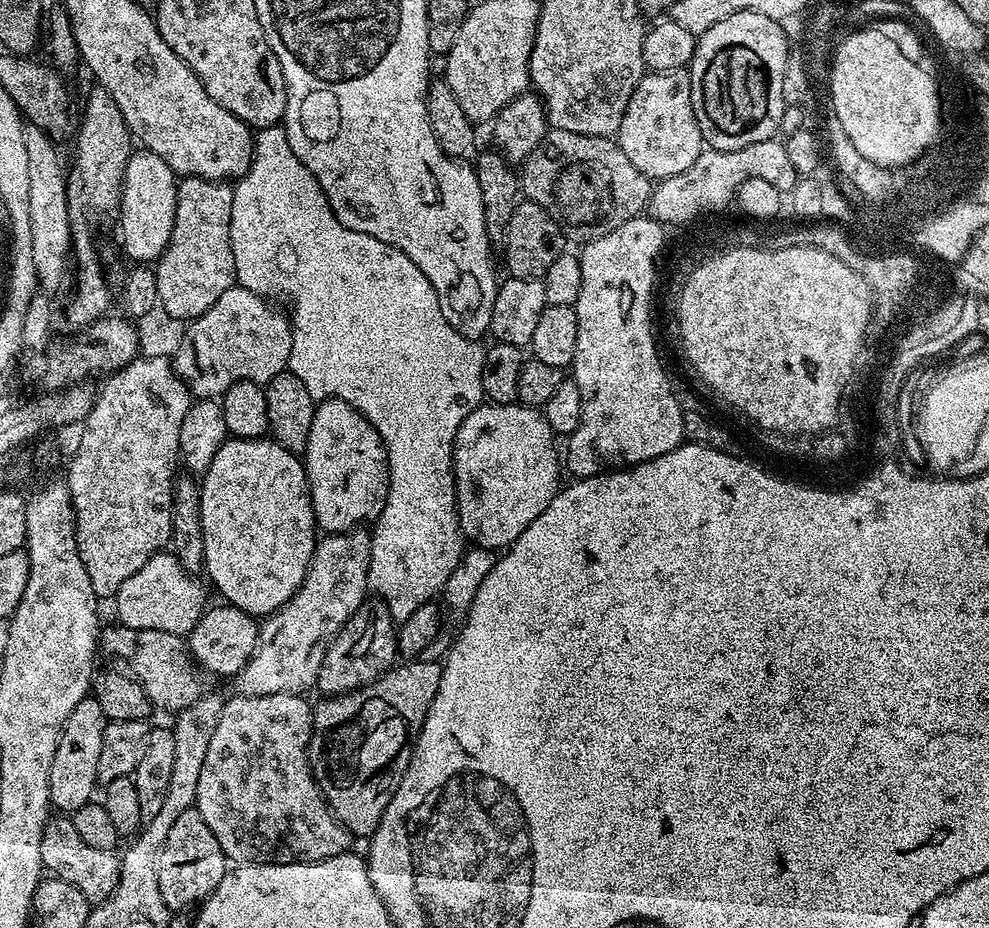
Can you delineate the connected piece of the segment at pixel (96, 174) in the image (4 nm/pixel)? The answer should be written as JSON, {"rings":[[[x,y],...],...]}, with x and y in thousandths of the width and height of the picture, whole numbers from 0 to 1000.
{"rings":[[[93,93],[85,108],[85,122],[81,125],[81,143],[77,147],[77,178],[73,182],[70,180],[67,185],[70,244],[73,245],[72,275],[76,280],[75,300],[77,295],[77,316],[69,323],[69,349],[73,353],[78,353],[77,356],[84,356],[111,336],[109,327],[112,325],[113,319],[109,316],[109,302],[97,281],[97,249],[112,233],[114,236],[115,230],[120,225],[127,175],[133,169],[134,163],[135,148],[129,141],[127,127],[123,127],[123,119],[119,119],[119,110],[115,110],[115,106],[111,106],[111,101],[105,95]]]}

